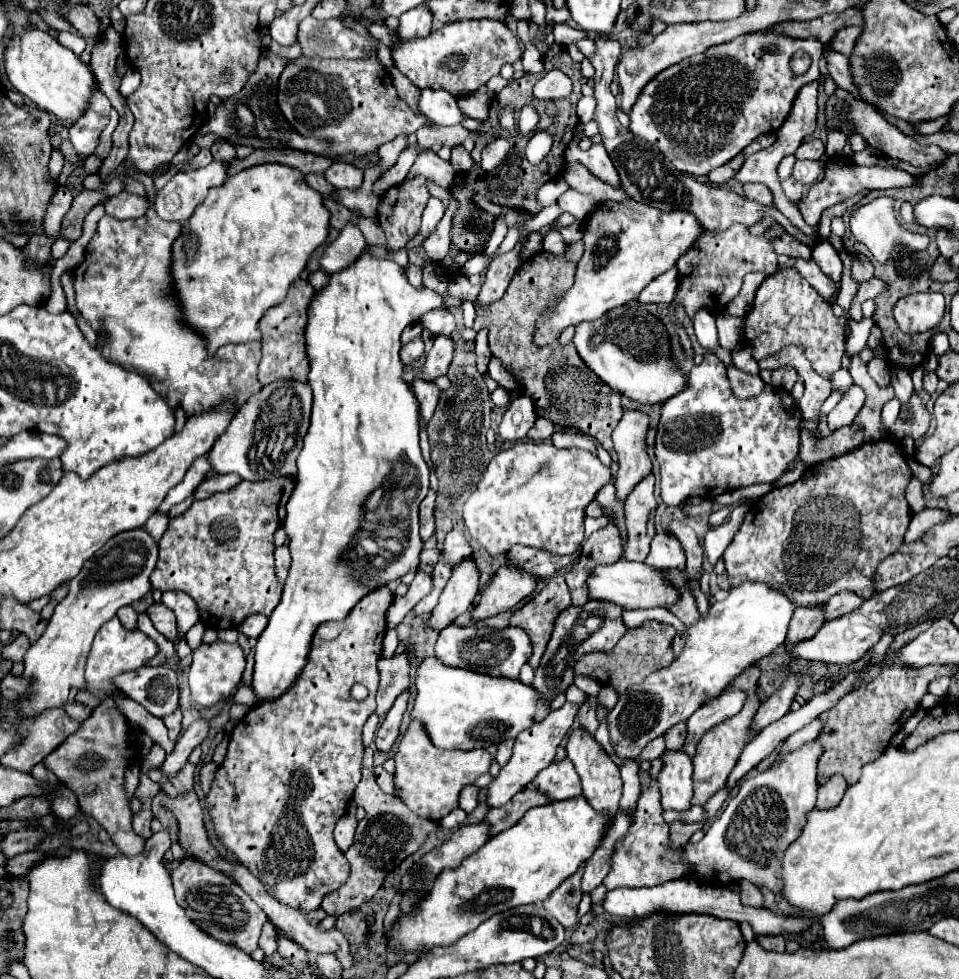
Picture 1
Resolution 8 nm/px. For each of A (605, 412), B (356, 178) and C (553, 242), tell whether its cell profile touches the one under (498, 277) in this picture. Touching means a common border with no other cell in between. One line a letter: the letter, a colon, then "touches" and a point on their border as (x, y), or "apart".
A: touches (504, 291)
B: apart
C: apart

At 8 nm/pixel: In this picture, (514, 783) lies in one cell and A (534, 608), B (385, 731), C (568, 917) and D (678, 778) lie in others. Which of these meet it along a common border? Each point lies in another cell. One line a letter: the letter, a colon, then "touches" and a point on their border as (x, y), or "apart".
A: apart
B: apart
C: apart
D: apart

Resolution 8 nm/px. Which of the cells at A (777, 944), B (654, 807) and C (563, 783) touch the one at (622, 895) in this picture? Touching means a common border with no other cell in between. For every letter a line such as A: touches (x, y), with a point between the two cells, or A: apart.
A: touches (768, 934)
B: touches (647, 886)
C: apart

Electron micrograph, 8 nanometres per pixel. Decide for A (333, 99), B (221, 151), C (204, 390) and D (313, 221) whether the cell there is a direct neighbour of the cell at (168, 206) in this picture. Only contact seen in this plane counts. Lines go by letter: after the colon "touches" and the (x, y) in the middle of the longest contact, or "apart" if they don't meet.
A: apart
B: touches (223, 160)
C: touches (165, 219)
D: touches (205, 197)

